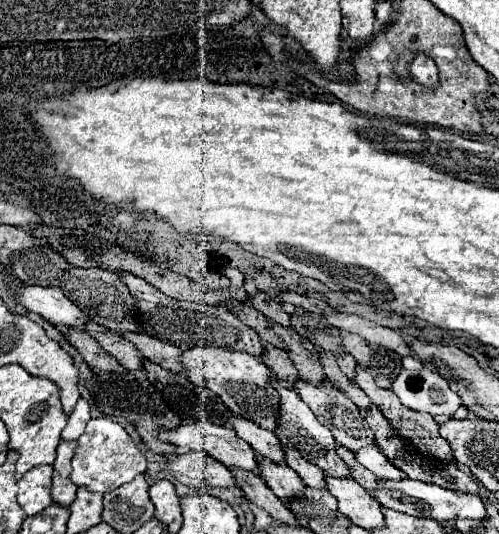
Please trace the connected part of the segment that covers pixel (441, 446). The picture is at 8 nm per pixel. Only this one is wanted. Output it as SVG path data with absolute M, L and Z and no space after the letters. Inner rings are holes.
M357 369L355 373L355 383L367 393L367 397L379 407L379 411L387 417L387 421L391 421L391 427L409 443L413 445L415 449L419 449L419 453L427 453L427 457L433 457L437 461L447 461L449 463L455 463L455 457L451 453L451 447L447 445L447 441L439 435L439 423L429 415L429 413L419 413L419 411L413 411L413 409L407 409L405 405L401 405L399 397L395 397L395 393L391 389L381 389L375 385L373 377L365 371L365 369Z

